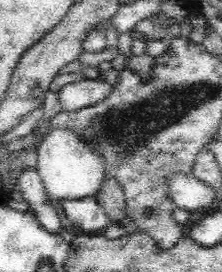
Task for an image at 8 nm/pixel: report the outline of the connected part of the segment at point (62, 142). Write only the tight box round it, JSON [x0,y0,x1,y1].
[36,128,107,200]

